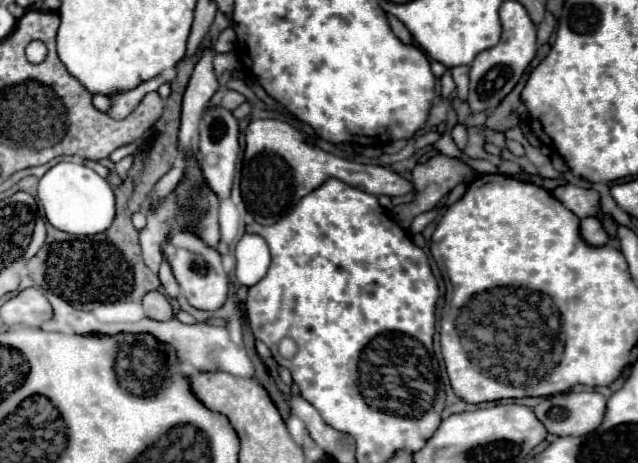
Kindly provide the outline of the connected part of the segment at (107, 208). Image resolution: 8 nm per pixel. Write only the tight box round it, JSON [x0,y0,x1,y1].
[38,162,114,236]

